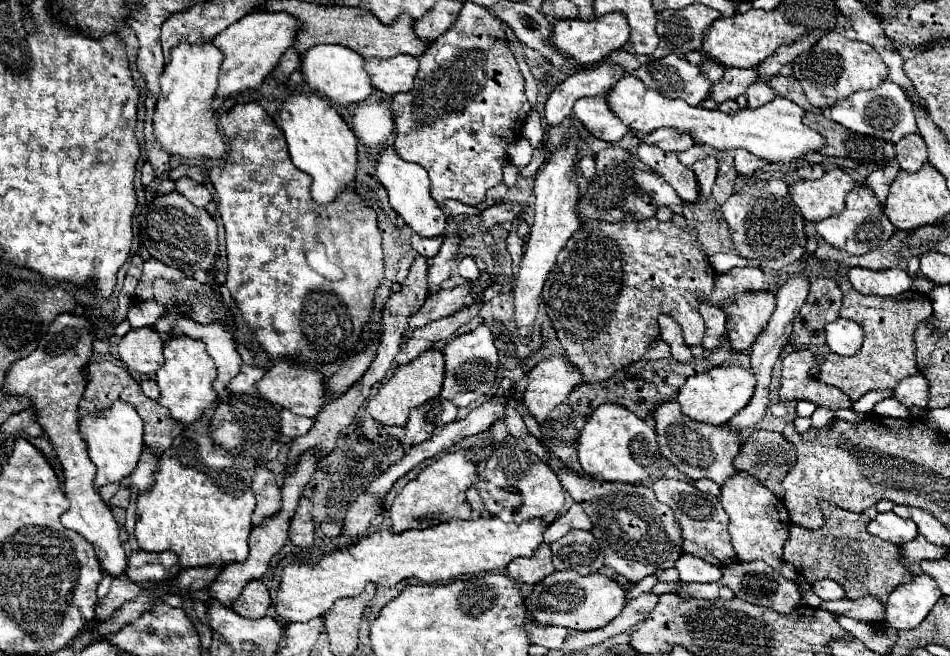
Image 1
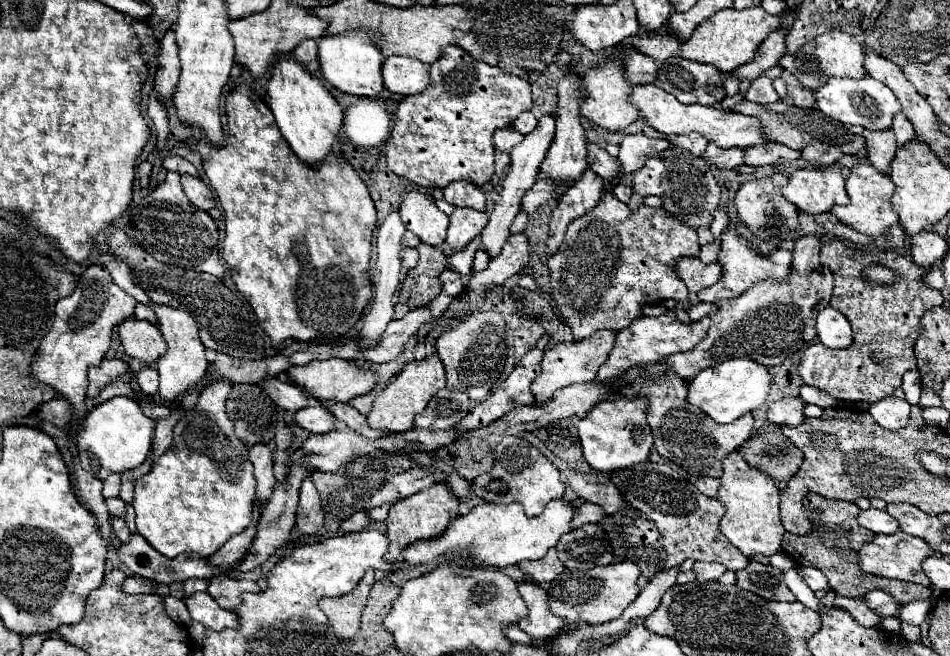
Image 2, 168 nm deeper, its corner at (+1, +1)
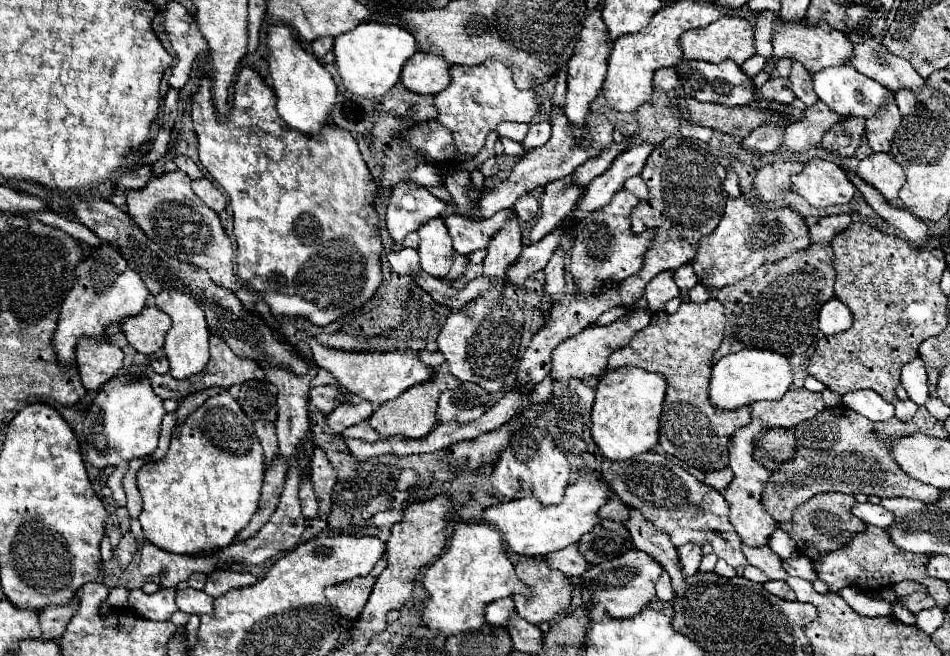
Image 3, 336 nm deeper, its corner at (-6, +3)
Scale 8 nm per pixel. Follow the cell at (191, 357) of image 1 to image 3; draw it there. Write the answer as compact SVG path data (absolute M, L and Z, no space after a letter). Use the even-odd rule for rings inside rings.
M178 291L160 293L152 301L158 309L162 309L172 319L172 329L166 333L166 341L164 341L164 351L170 361L170 375L176 379L188 379L192 375L198 375L210 359L208 355L210 333L206 329L206 319L204 319L202 309L190 297L190 293L178 293Z

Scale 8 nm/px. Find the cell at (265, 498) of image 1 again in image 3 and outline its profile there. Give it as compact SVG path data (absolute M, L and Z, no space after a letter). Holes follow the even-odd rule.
M256 421L254 429L256 429L256 435L258 435L258 439L262 443L262 449L264 449L264 461L272 463L278 457L278 441L276 441L274 425L264 423L264 421Z

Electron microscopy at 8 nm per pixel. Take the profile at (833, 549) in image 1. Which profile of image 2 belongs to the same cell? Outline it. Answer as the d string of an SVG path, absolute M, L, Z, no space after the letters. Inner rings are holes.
M809 493L803 499L803 507L809 511L809 519L813 523L811 533L809 535L785 533L783 541L781 541L781 549L785 549L797 565L803 565L803 567L813 565L819 571L823 571L823 575L829 579L829 585L835 593L839 593L843 597L861 597L867 591L881 589L881 591L887 591L891 597L895 597L899 603L911 603L911 601L917 601L917 599L929 599L931 597L931 589L927 589L923 585L875 577L875 575L867 575L859 569L859 559L857 559L859 549L861 549L861 545L869 543L875 535L857 523L859 507L855 503L831 501L831 499L825 499L817 493Z

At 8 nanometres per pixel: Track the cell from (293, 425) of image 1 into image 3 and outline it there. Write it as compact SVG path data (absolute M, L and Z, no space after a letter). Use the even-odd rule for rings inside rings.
M360 401L356 405L338 405L332 413L328 413L328 425L334 433L342 433L342 429L356 425L360 421L366 421L374 413L372 403Z

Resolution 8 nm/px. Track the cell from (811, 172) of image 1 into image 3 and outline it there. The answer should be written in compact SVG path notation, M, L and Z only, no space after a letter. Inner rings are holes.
M848 117L828 129L822 137L822 149L836 155L836 157L852 157L856 147L862 143L864 133L864 119L862 117Z

